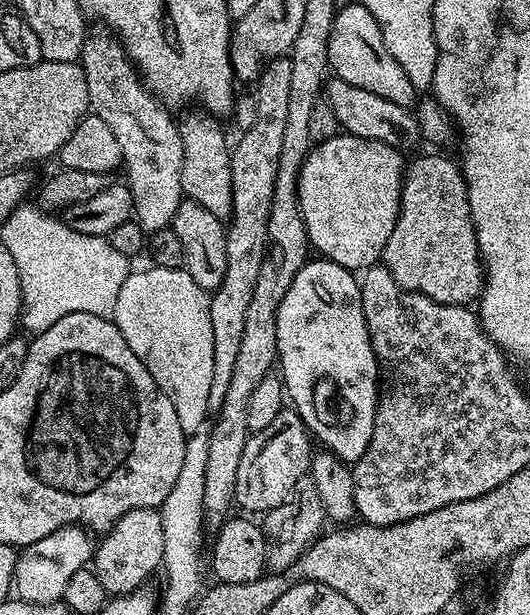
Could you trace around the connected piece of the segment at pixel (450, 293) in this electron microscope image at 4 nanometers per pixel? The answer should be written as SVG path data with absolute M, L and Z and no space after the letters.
M419 157L412 163L412 165L410 162L410 164L406 166L403 175L401 203L399 204L399 218L393 227L393 235L389 235L389 243L385 243L381 263L387 268L389 275L393 275L393 279L397 279L397 283L401 287L405 287L409 291L417 291L421 295L425 295L437 303L470 306L472 303L478 302L479 295L483 291L483 278L485 274L483 271L483 263L479 260L477 235L475 234L475 228L473 227L471 208L469 207L469 199L467 198L467 184L463 178L463 170L458 164L456 164L456 162L454 165L454 163L447 157Z

